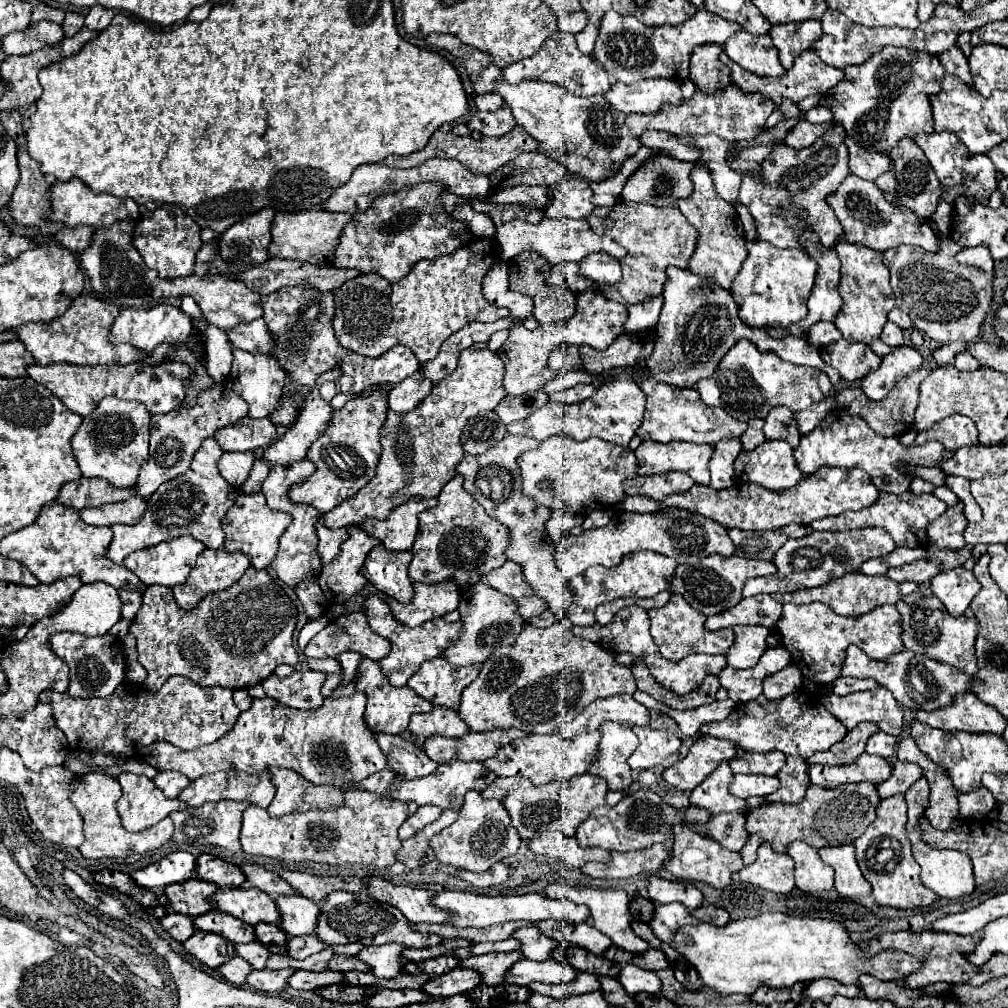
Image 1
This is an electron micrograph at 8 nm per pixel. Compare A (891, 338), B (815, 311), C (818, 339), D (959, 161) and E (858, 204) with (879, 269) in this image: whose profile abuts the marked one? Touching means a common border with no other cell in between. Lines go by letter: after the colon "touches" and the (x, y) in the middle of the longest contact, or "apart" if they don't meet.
A: touches (882, 329)
B: touches (838, 284)
C: touches (837, 329)
D: apart
E: touches (863, 245)

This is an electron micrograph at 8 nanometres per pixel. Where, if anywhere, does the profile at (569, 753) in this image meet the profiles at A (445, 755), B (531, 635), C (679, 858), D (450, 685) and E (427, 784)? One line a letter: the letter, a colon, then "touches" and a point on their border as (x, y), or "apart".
A: touches (504, 745)
B: touches (541, 734)
C: apart
D: apart
E: touches (489, 769)

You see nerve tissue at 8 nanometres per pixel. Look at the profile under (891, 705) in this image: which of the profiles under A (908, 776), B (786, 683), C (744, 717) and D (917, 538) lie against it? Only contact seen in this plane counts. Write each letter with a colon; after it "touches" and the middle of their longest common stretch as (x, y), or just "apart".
A: apart
B: apart
C: touches (832, 713)
D: apart

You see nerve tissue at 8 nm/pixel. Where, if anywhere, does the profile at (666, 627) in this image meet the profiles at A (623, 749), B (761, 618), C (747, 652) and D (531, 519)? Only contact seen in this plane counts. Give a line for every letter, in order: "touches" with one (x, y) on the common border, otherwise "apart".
A: apart
B: touches (714, 630)
C: touches (733, 642)
D: apart

